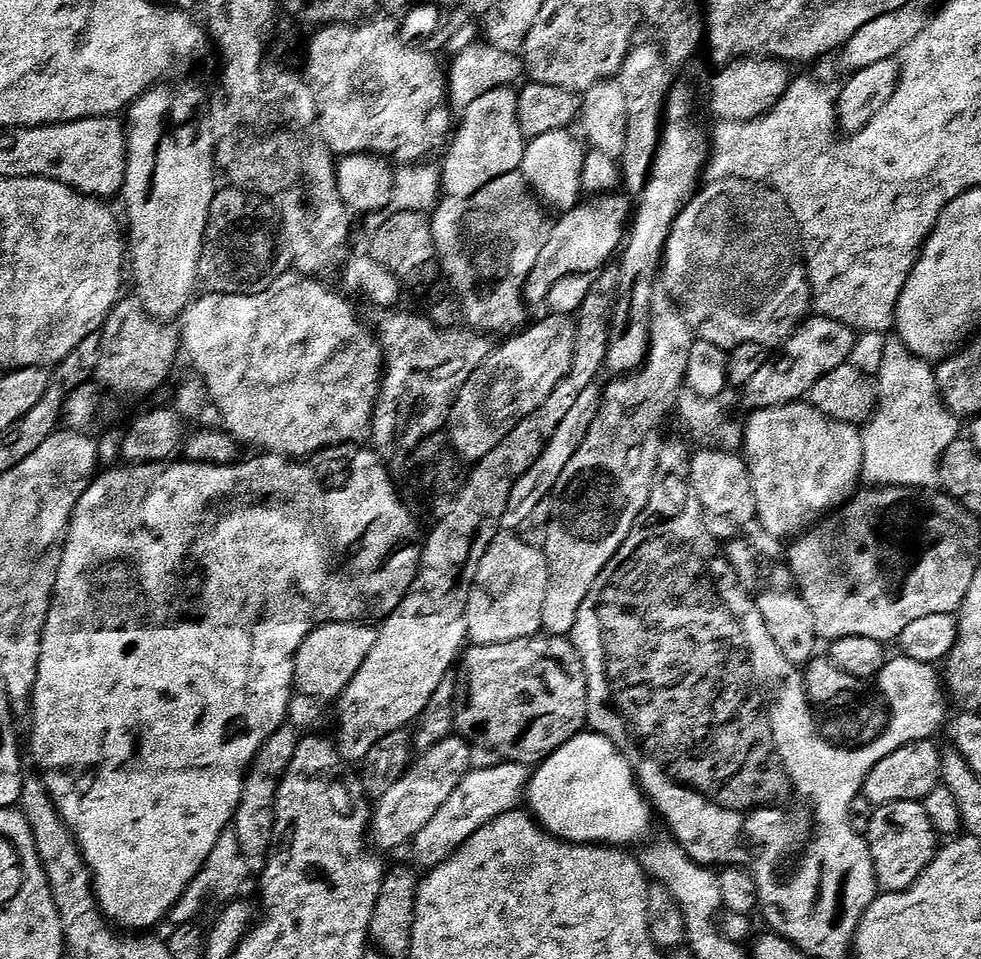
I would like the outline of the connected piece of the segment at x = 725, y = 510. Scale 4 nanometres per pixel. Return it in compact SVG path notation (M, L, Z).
M700 450L697 456L695 453L691 457L691 461L692 485L707 519L714 525L715 535L724 538L757 531L756 499L752 493L752 474L747 463L737 453L719 450Z

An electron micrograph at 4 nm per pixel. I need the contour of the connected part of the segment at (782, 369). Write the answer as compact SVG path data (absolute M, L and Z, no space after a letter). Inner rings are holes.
M809 315L784 341L779 349L780 357L766 361L762 370L758 370L758 374L754 374L754 378L750 378L750 382L742 389L745 406L748 410L759 410L803 401L818 378L826 378L830 370L838 370L838 366L851 361L857 335L856 329L831 320L829 316Z

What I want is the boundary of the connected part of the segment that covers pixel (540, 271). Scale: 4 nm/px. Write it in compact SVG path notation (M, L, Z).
M620 192L599 193L581 201L570 211L563 213L556 224L549 229L546 246L534 262L528 280L524 284L524 299L529 305L543 305L548 299L554 284L570 274L586 272L589 274L601 271L623 236L624 228L630 214L631 201Z

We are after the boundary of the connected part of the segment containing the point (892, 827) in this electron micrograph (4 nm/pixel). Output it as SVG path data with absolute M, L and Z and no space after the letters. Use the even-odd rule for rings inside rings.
M919 800L879 805L870 821L866 839L876 871L876 883L884 892L905 892L907 888L914 886L914 882L918 882L938 851L937 830Z

